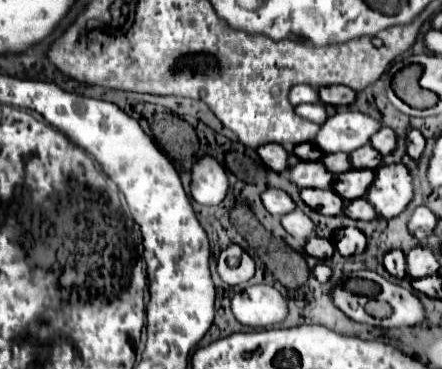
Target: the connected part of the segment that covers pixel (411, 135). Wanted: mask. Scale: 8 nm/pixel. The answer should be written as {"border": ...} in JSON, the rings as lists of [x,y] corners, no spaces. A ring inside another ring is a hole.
{"border":[[[408,128],[408,132],[406,132],[406,150],[408,150],[408,156],[414,158],[414,160],[418,160],[420,154],[422,154],[422,150],[424,150],[424,144],[426,144],[426,140],[420,134],[420,130]]]}

